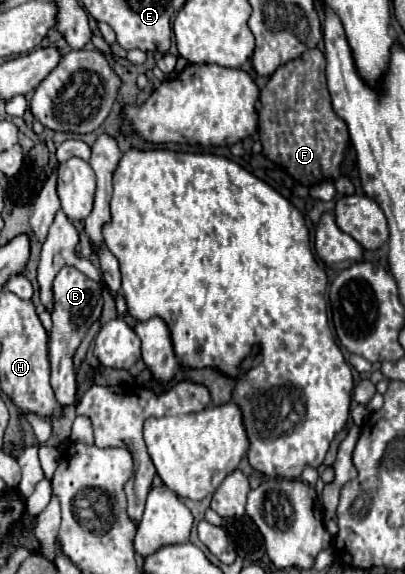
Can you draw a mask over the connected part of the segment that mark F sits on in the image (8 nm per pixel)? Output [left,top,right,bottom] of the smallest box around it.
[259,48,347,186]

